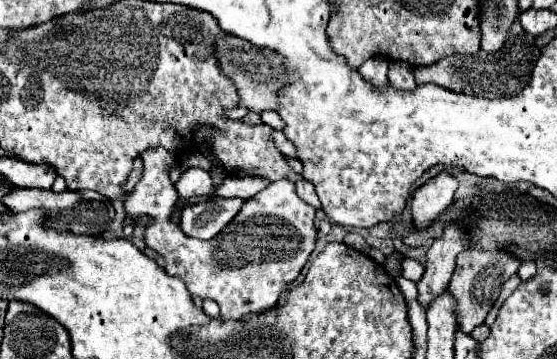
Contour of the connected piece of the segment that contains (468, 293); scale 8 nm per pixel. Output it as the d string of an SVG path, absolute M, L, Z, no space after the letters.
M466 249L466 251L462 251L458 255L456 271L454 271L454 277L450 279L448 291L454 293L454 297L458 301L458 305L456 305L458 323L460 323L460 329L464 333L472 333L478 325L484 323L490 307L494 305L494 301L500 295L502 283L508 281L518 271L520 265L522 265L522 261L518 257L514 257L508 249L494 249L494 251L488 251L488 249Z

